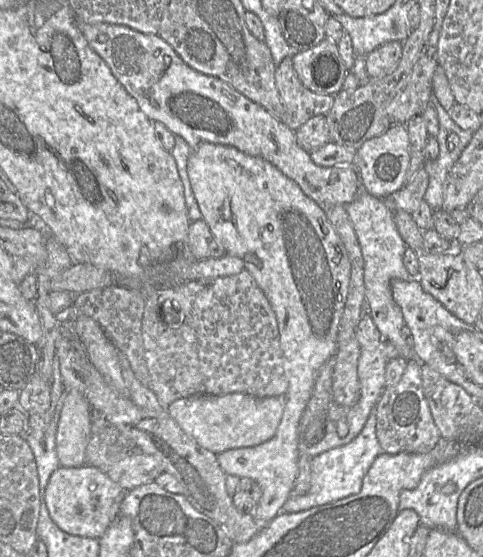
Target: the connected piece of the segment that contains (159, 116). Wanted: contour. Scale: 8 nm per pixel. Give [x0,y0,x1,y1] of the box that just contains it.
[77,20,361,207]

